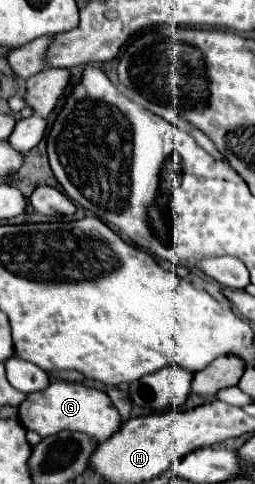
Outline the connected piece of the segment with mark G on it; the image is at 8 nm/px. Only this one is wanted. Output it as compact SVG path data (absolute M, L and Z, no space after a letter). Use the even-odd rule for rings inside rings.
M64 380L52 382L44 392L28 394L26 400L18 406L18 418L26 426L26 430L38 432L42 438L54 436L62 430L70 430L88 434L94 444L106 442L122 426L118 410L112 406L110 398L102 390L88 388L80 382L64 382Z

